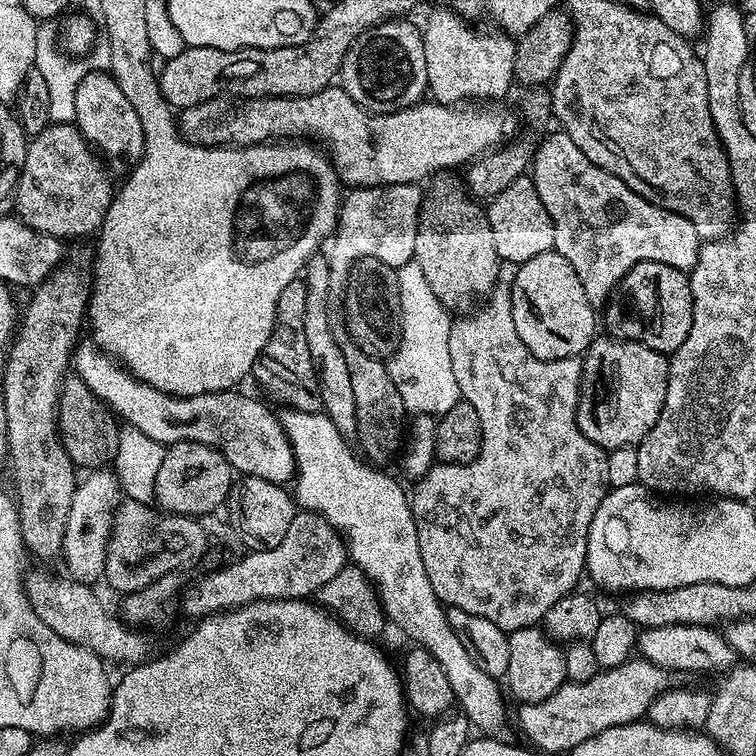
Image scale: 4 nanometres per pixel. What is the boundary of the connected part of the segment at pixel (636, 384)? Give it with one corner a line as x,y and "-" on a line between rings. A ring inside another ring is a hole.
593,340
582,357
584,369
580,379
580,397
576,411
576,421
582,434
586,434
590,442
605,450
639,446
646,434
650,434
654,422
658,422
658,414
662,414
668,385
668,362
669,357
665,353
650,350
650,346
642,346
633,340

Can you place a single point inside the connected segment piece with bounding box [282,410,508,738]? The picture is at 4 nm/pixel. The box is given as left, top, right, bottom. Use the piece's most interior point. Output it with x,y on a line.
371,510

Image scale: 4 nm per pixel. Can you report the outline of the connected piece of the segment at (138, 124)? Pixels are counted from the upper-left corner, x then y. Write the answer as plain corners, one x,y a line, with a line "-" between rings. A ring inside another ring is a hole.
107,71
88,72
85,76
81,75
77,79
74,107
77,111
74,121
76,127
88,139
93,149
102,153
103,163
109,173
131,172
137,162
144,157
142,118
138,118
138,110
130,106
126,94
122,94
122,86
118,86
115,77

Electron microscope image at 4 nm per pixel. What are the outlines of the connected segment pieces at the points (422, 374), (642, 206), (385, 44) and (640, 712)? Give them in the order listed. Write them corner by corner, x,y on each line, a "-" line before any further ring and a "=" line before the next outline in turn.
414,262
399,265
396,273
400,287
400,321
402,334
398,350
387,361
388,373
402,394
405,413
439,417
461,399
454,366
450,366
450,326
453,317
449,309
438,302
422,266
=
563,130
555,131
550,133
541,144
535,145
530,175
538,190
538,198
542,198
542,206
546,206
546,214
550,214
550,222
554,226
554,251
562,254
562,258
566,258
566,262
570,262
570,266
574,266
574,271
578,273
578,278
582,282
582,290
586,290
586,298
590,298
593,308
603,309
604,305
608,303
610,293
619,285
621,278
634,266
638,266
638,262
666,262
666,266
674,266
678,270
691,273
693,266
698,262
702,243
698,230
694,230
694,222
682,218
682,214
674,214
662,206
654,206
649,200
642,198
634,190
630,190
626,186
626,182
622,182
614,174
602,170
602,166
590,162
590,158
586,158
586,154
582,154
582,150
578,150
578,146
574,146
574,142
=
389,18
373,28
367,28
346,50
340,63
338,84
346,94
350,94
350,98
354,98
354,102
369,112
397,112
421,103
428,92
426,50
421,29
417,25
415,28
408,18
=
629,658
624,664
605,668
581,684
564,683
542,702
520,704
517,707
516,724
521,734
529,740
525,741
537,753
568,754
572,749
582,746
582,742
602,734
602,730
643,721
648,715
648,707
673,684
673,677
667,668
654,666
643,658

